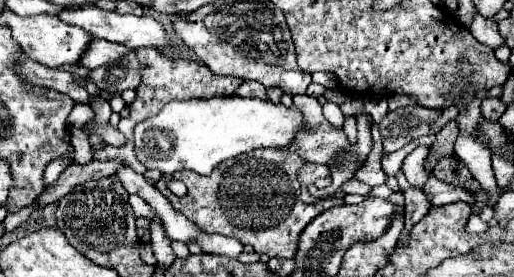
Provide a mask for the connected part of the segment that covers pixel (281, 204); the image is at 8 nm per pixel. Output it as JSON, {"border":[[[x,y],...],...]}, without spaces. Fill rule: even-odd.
{"border":[[[291,141],[287,147],[255,149],[247,155],[239,155],[231,161],[223,161],[223,165],[217,165],[211,175],[199,175],[199,173],[163,175],[155,187],[173,203],[173,207],[179,213],[189,217],[199,229],[207,233],[233,237],[243,245],[253,245],[257,253],[267,253],[269,257],[295,259],[299,247],[299,235],[303,233],[303,229],[327,207],[343,205],[345,201],[337,197],[329,197],[317,205],[301,203],[295,175],[299,167],[305,165],[305,159],[291,149],[293,145],[295,141]],[[171,179],[179,179],[187,185],[189,191],[185,197],[175,197],[169,191],[167,183]]]}

